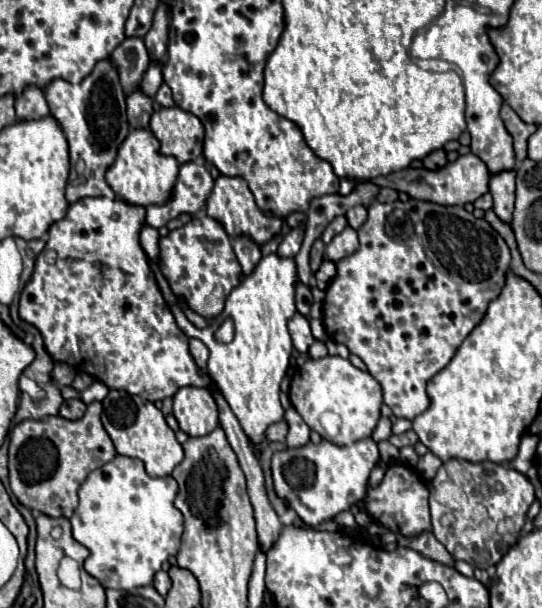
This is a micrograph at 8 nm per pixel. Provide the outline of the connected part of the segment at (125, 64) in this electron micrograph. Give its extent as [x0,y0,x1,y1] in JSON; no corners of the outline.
[113,37,149,93]

